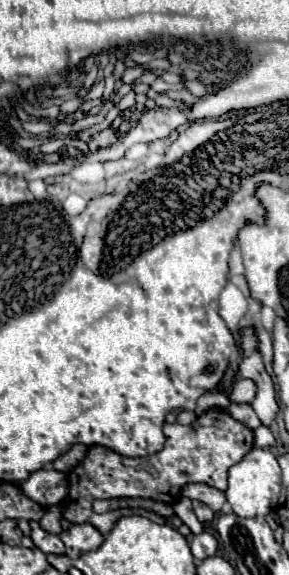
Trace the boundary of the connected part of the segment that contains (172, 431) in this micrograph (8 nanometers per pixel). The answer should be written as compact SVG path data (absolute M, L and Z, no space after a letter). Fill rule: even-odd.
M212 409L202 413L192 425L166 423L164 425L166 443L164 449L148 455L148 457L122 457L102 445L94 445L88 449L86 459L76 465L67 474L70 493L62 503L64 519L70 523L90 523L102 535L110 533L114 523L122 517L122 511L112 511L98 515L92 511L92 503L96 497L142 497L162 501L166 505L174 505L182 497L182 487L186 483L206 483L220 491L226 489L228 469L236 465L252 447L254 435L252 429L232 419L228 413L220 409ZM73 483L74 487L70 487Z

